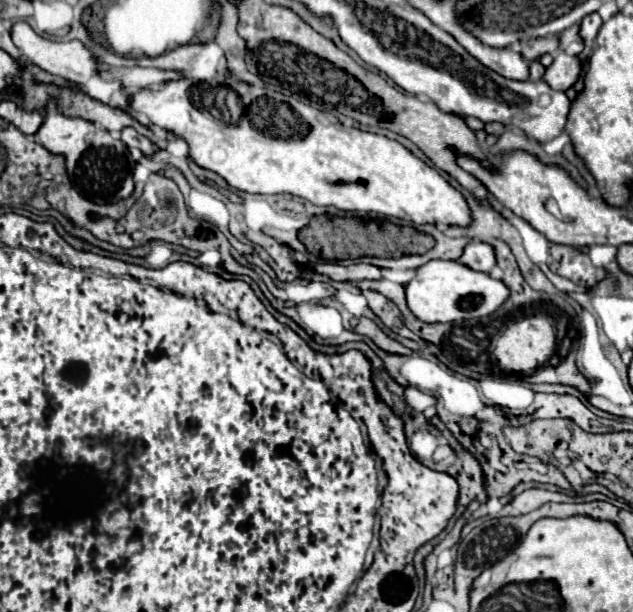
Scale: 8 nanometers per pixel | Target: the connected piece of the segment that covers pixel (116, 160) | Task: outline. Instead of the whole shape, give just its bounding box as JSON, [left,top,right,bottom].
[34,99,134,203]

